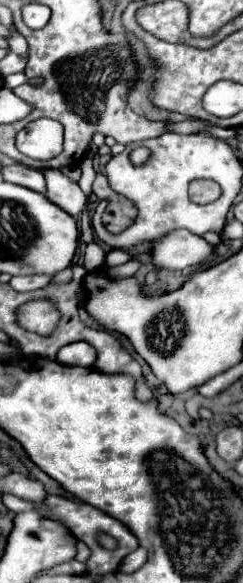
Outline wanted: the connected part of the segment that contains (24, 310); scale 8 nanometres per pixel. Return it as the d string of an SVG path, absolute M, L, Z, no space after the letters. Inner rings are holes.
M50 298L28 300L18 308L18 324L42 336L50 336L56 330L58 322L60 322L60 312L56 308L56 302Z

